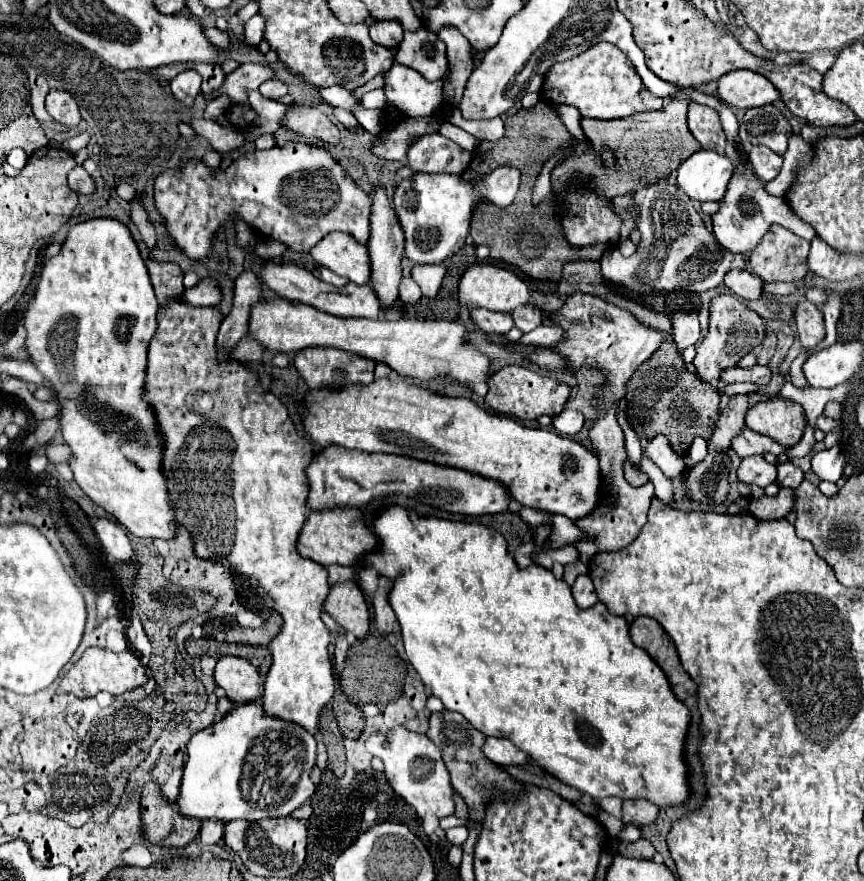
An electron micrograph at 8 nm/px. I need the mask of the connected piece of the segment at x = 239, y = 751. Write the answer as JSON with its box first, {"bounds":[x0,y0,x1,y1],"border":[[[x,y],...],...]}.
{"bounds":[177,702,315,822],"border":[[[255,702],[243,704],[231,710],[225,718],[215,722],[211,728],[205,728],[191,736],[187,742],[187,760],[183,768],[183,780],[177,796],[177,812],[187,818],[197,820],[223,820],[231,822],[237,818],[255,822],[259,816],[277,818],[289,816],[301,804],[305,804],[315,786],[309,780],[309,772],[315,766],[315,738],[305,732],[297,724],[281,722],[275,718],[267,718],[263,708]]]}

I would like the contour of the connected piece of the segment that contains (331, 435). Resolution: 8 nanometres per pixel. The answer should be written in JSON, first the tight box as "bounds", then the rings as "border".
{"bounds":[303,378,601,520],"border":[[[379,378],[369,386],[355,384],[345,388],[343,392],[327,392],[325,388],[311,390],[305,398],[305,404],[309,410],[309,414],[303,420],[305,430],[321,446],[337,444],[343,448],[357,448],[363,452],[403,454],[439,466],[459,468],[503,484],[509,490],[511,498],[517,500],[521,506],[561,514],[571,520],[585,518],[597,508],[601,496],[601,470],[599,460],[591,450],[557,432],[543,428],[527,428],[505,416],[485,412],[469,398],[439,396],[425,388],[409,384],[405,378]]]}

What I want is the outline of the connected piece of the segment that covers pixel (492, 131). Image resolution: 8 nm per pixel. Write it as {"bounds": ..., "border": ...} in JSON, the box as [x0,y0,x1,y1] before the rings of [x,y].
{"bounds":[447,108,505,140],"border":[[[457,108],[451,110],[449,118],[447,118],[451,124],[463,128],[465,132],[473,134],[477,140],[499,140],[505,136],[505,126],[503,126],[503,120],[501,118],[491,118],[491,120],[465,120],[461,118],[461,112]]]}

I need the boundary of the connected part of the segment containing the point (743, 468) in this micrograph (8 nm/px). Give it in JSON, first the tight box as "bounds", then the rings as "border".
{"bounds":[737,456,777,488],"border":[[[749,456],[741,460],[741,466],[737,468],[737,478],[743,484],[755,484],[759,488],[765,488],[777,480],[777,468],[765,462],[763,456]]]}

